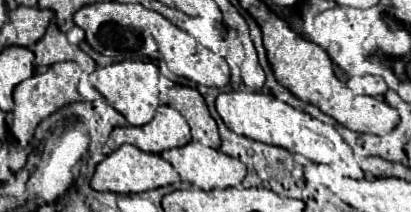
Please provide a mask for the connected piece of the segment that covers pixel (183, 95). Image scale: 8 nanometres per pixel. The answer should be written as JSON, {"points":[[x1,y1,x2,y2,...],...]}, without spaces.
{"points":[[174,86,170,90,170,106,182,114,188,114,192,138,196,142,210,146,210,148,220,146,220,134,218,134,216,120,212,118,204,96,196,88]]}

